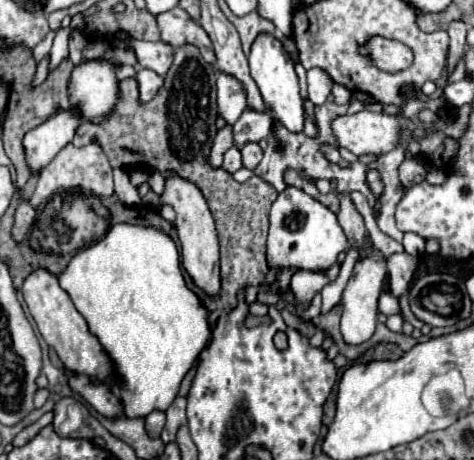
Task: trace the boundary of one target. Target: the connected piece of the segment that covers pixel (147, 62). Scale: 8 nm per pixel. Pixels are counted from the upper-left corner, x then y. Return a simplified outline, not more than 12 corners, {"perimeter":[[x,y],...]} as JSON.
{"perimeter":[[131,39],[141,69],[161,77],[173,63],[173,47],[163,41]]}

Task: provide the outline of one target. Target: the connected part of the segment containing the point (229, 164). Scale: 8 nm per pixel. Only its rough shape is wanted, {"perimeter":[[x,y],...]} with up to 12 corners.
{"perimeter":[[237,147],[225,153],[223,169],[235,173],[241,169],[241,153]]}

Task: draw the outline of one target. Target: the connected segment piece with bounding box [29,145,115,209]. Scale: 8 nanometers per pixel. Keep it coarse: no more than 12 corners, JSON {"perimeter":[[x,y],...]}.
{"perimeter":[[67,145],[41,171],[29,203],[59,189],[111,197],[113,167],[99,145]]}

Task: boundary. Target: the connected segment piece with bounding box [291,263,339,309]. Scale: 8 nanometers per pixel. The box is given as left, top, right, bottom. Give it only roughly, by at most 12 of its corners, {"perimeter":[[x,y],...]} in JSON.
{"perimeter":[[339,265],[323,271],[297,271],[291,289],[301,309],[333,281]]}

